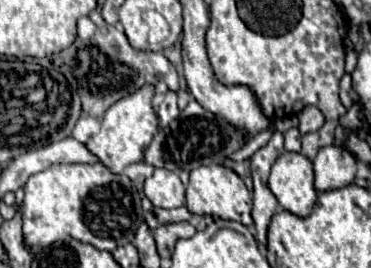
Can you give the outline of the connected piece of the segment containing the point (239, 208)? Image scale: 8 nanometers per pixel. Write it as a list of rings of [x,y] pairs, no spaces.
[[[222,164],[212,166],[200,166],[190,172],[190,182],[186,188],[186,206],[192,214],[204,216],[218,216],[222,220],[236,220],[246,226],[252,226],[252,196],[244,184],[244,180],[230,168]]]

